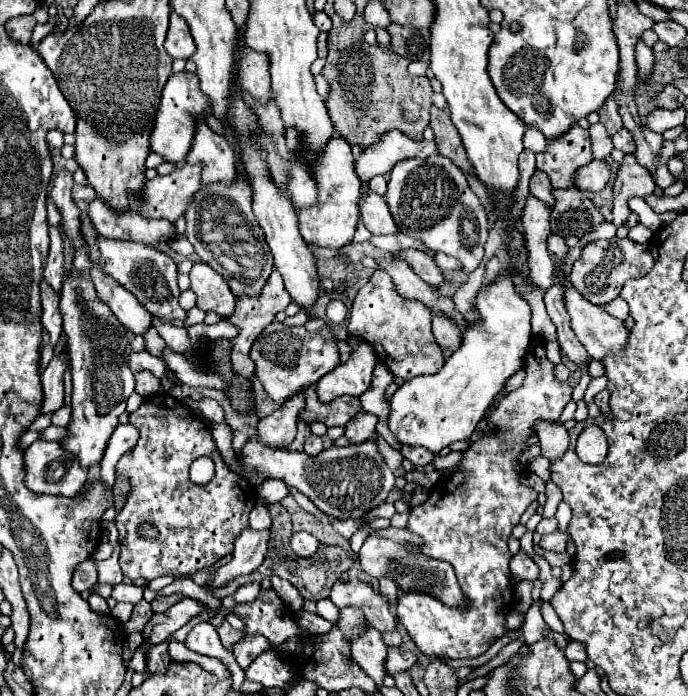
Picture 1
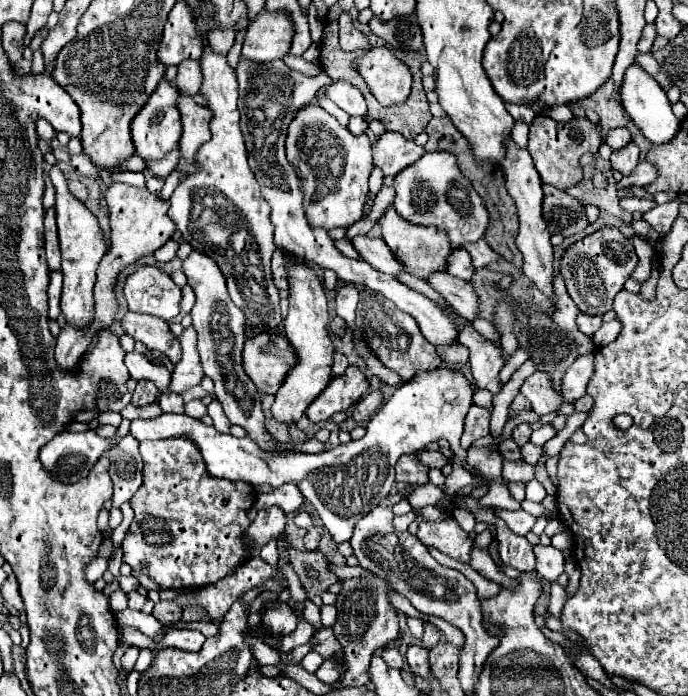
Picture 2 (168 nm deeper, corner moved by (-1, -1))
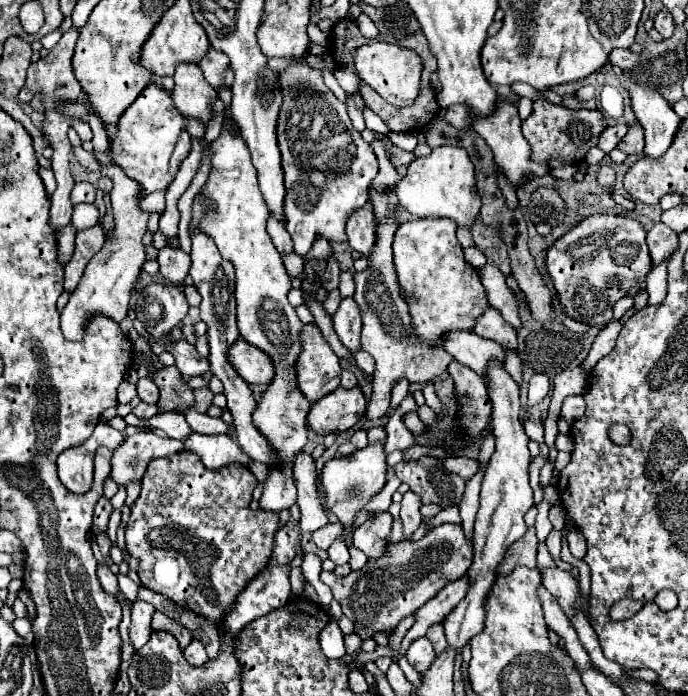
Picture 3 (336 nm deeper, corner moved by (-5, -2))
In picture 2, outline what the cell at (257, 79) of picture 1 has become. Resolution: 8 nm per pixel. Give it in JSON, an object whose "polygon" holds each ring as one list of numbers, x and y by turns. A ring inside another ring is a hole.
{"polygon":[[260,11,248,27,242,57,258,63,282,59,290,49,292,27,294,25,286,19,286,15,270,15,268,11]]}

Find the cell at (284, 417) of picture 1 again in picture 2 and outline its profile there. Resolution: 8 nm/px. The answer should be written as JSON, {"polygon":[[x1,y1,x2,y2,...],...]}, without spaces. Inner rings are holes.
{"polygon":[[286,253,286,269,288,269,288,281,290,281,290,311,284,321,286,325,286,337,298,351,298,365,286,381,282,383,282,389,276,393,276,401,272,405,272,417,284,425,298,423,302,415,306,413,308,405,322,393,322,389,328,385,332,371,332,355,334,345,330,339,330,323,328,323,328,307,326,307,326,291,314,269,306,261,298,261,294,253]]}

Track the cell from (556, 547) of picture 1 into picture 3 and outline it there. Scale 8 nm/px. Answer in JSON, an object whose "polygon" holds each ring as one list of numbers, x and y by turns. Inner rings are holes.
{"polygon":[[548,568,542,570,542,584,550,594,556,596,560,608,568,618,576,614,576,598,578,598,578,582,572,578,570,572,564,572,560,568]]}

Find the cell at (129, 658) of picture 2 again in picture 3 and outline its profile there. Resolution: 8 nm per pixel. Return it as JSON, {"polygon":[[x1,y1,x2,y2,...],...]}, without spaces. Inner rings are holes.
{"polygon":[[146,602,132,604,132,622,128,626,128,634,136,650,142,648,152,634,152,616,154,616,154,608,150,604]]}

